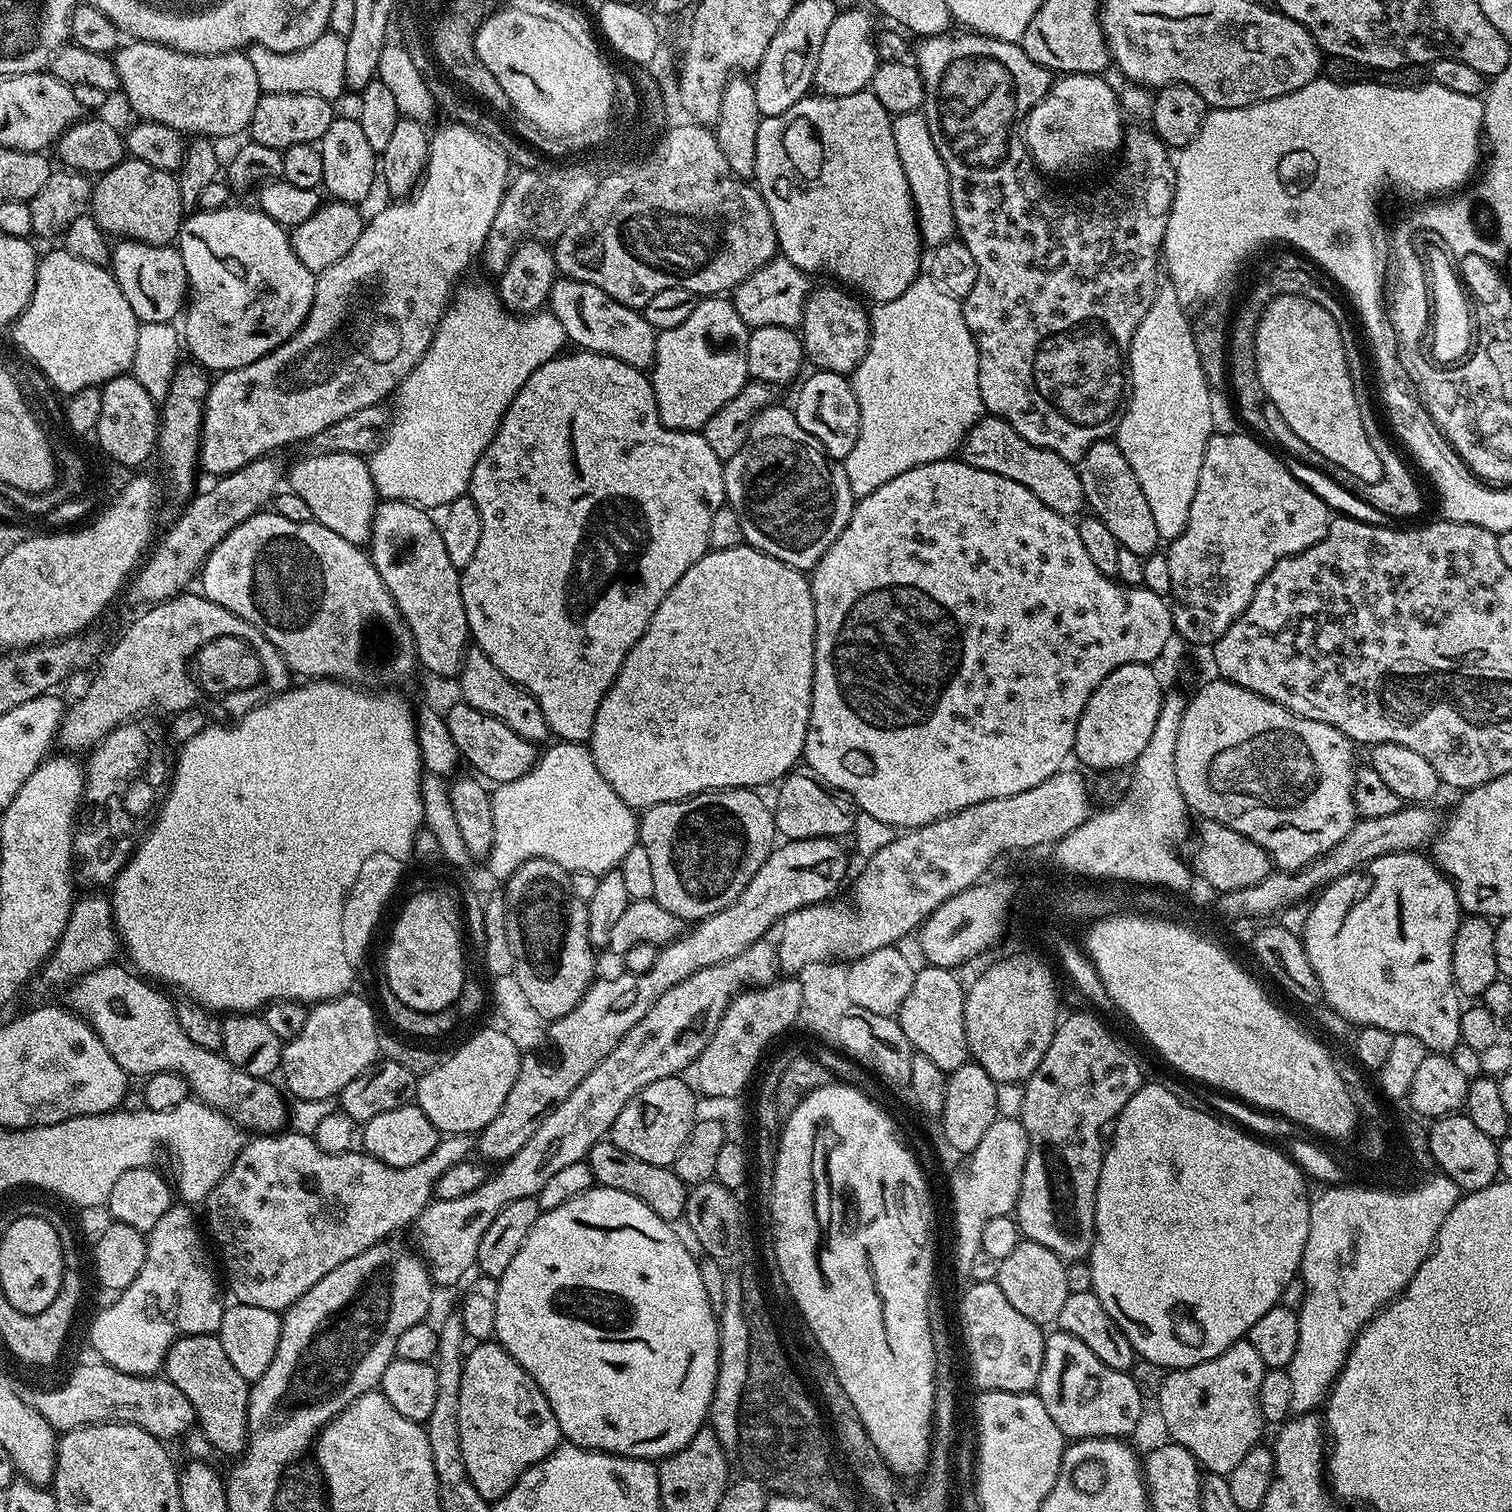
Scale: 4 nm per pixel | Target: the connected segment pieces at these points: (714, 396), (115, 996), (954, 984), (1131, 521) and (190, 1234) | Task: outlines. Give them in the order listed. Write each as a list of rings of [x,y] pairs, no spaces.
[[[715,295],[697,302],[686,322],[657,335],[650,379],[658,418],[667,428],[679,432],[703,429],[716,411],[722,410],[749,383],[746,362],[749,331],[731,299]]]
[[[120,962],[102,966],[79,977],[66,992],[67,1007],[102,1038],[102,1046],[110,1050],[110,1058],[132,1078],[177,1072],[188,1083],[195,1099],[228,1116],[241,1129],[252,1134],[279,1133],[290,1120],[289,1105],[284,1105],[285,1093],[279,1087],[276,1089],[271,1079],[259,1080],[238,1070],[220,1052],[202,1050],[182,1030],[176,1017],[176,1004],[168,1001],[159,987],[125,968]]]
[[[921,967],[914,978],[914,986],[910,986],[910,994],[906,994],[906,1002],[902,1002],[898,1013],[902,1034],[906,1034],[913,1050],[930,1058],[930,1062],[935,1062],[946,1074],[958,1070],[958,1066],[967,1064],[970,1060],[964,1025],[966,988],[963,983],[960,985],[956,975],[950,968]]]
[[[1115,439],[1094,442],[1078,462],[1078,471],[1082,478],[1085,505],[1091,515],[1106,522],[1110,534],[1118,538],[1121,548],[1147,558],[1161,547],[1158,525],[1146,503],[1146,494],[1142,494],[1142,486],[1138,486],[1138,478],[1134,478],[1134,470],[1130,470],[1130,462],[1126,462],[1126,454],[1122,454]]]
[[[176,1202],[162,1214],[158,1226],[147,1233],[146,1262],[138,1278],[105,1312],[97,1314],[92,1324],[92,1348],[111,1368],[131,1376],[155,1376],[163,1369],[170,1346],[181,1336],[219,1333],[226,1304],[220,1301],[220,1284],[208,1257],[201,1221],[199,1224],[192,1212],[189,1205]]]

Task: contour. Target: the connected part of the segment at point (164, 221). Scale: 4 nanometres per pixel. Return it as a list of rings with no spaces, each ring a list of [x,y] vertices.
[[[125,158],[95,181],[90,215],[101,232],[109,237],[137,240],[143,244],[171,245],[180,235],[186,210],[173,173],[158,170],[141,160]]]

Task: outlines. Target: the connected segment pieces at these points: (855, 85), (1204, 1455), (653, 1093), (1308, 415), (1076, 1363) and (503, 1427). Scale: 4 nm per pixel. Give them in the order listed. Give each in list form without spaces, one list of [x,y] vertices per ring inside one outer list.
[[[865,8],[837,11],[834,22],[830,22],[830,30],[826,30],[826,38],[822,38],[822,50],[818,50],[818,66],[812,79],[815,91],[819,95],[849,96],[863,92],[871,85],[878,57],[876,45],[873,43],[873,13]]]
[[[1245,1338],[1234,1342],[1222,1354],[1206,1362],[1189,1368],[1177,1368],[1165,1375],[1168,1377],[1160,1384],[1160,1416],[1172,1435],[1169,1437],[1190,1450],[1201,1469],[1221,1474],[1230,1473],[1234,1466],[1238,1466],[1238,1462],[1242,1462],[1242,1458],[1246,1458],[1251,1448],[1261,1443],[1260,1431],[1266,1428],[1266,1421],[1260,1412],[1258,1390],[1262,1386],[1265,1371],[1258,1350],[1254,1350],[1254,1346],[1250,1346],[1250,1342]]]
[[[667,1076],[658,1082],[650,1082],[650,1086],[634,1094],[634,1098],[630,1098],[626,1106],[622,1106],[622,1114],[614,1118],[610,1133],[612,1143],[626,1150],[626,1154],[642,1158],[642,1162],[654,1162],[654,1166],[670,1166],[676,1161],[678,1150],[682,1150],[698,1119],[697,1093],[689,1081],[688,1084],[680,1076]]]
[[[1291,294],[1273,295],[1256,324],[1256,361],[1258,362],[1258,380],[1262,382],[1267,403],[1278,406],[1278,414],[1286,418],[1286,426],[1302,438],[1302,442],[1335,465],[1342,466],[1365,482],[1378,482],[1383,478],[1382,461],[1372,445],[1369,425],[1364,425],[1364,416],[1360,413],[1360,400],[1356,397],[1356,384],[1352,381],[1352,372],[1348,369],[1348,356],[1344,353],[1342,326],[1330,318],[1326,310],[1310,296]]]
[[[1052,1331],[1044,1338],[1042,1370],[1035,1391],[1042,1406],[1046,1406],[1046,1414],[1054,1418],[1054,1426],[1072,1442],[1103,1436],[1128,1438],[1139,1426],[1140,1415],[1144,1412],[1144,1400],[1135,1378],[1128,1372],[1106,1366],[1106,1362],[1078,1342],[1074,1334]]]
[[[476,1342],[467,1349],[458,1390],[458,1438],[462,1446],[462,1462],[466,1462],[466,1474],[470,1474],[474,1490],[478,1490],[478,1494],[489,1502],[502,1499],[520,1481],[520,1475],[526,1469],[542,1462],[553,1450],[561,1447],[558,1418],[554,1418],[550,1402],[534,1378],[518,1366],[518,1362],[499,1342]]]

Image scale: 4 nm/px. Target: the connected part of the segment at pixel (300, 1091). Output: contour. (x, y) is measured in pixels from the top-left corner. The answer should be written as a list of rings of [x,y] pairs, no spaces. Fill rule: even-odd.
[[[345,994],[332,1000],[321,1000],[308,1008],[306,1026],[298,1038],[287,1041],[280,1059],[279,1075],[284,1076],[283,1087],[293,1092],[296,1100],[330,1100],[339,1097],[341,1090],[358,1074],[362,1074],[377,1063],[380,1052],[381,1029],[376,1029],[377,1009],[372,1009],[360,996]]]

